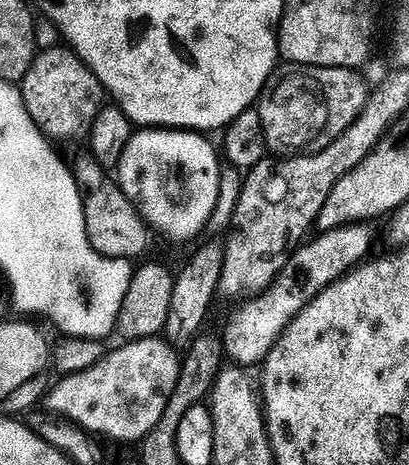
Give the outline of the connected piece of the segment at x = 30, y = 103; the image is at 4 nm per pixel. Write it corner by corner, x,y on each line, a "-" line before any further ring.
63,49
43,51
32,63
22,83
24,109
35,120
45,138
57,143
76,138
80,133
83,135
102,109
100,81
71,49

